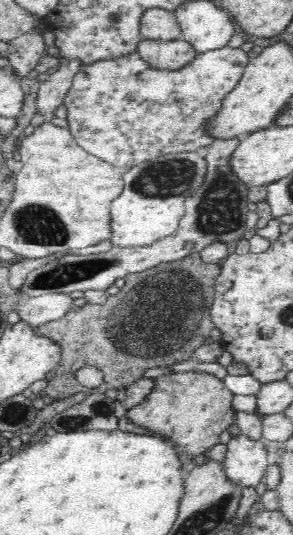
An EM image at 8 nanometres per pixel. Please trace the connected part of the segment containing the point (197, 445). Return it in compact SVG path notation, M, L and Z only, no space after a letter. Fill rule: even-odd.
M192 371L170 373L156 379L157 387L138 405L126 411L126 419L132 425L144 427L154 437L164 437L176 454L183 474L191 469L194 461L204 463L206 451L218 444L218 436L235 423L232 407L234 394L214 375Z

